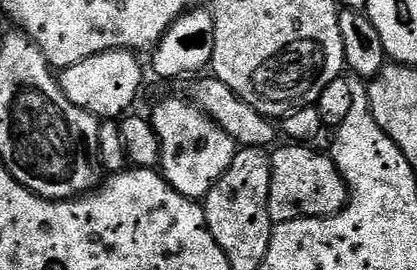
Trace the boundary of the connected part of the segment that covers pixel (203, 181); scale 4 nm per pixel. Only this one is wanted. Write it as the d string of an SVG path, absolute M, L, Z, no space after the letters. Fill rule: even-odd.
M168 97L160 101L150 112L150 120L160 140L159 172L184 197L203 199L222 179L237 151L237 143L218 127L195 103L180 97ZM188 104L188 105L187 105Z

